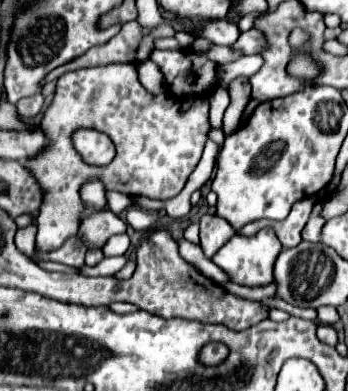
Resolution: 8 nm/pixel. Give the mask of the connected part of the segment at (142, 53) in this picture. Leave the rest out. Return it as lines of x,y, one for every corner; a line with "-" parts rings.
127,22
121,26
121,32
111,38
111,42
103,44
103,46
95,46
91,50
87,50
87,54
51,70
43,84
57,80
59,76
63,76
65,72
73,72
73,70
81,70
81,68
91,68
91,66
107,66
107,64
115,64
115,62
143,62
151,56
153,50
153,40
161,38
161,36
173,36
175,30
169,26
159,26
155,30
147,30
141,28
137,22

